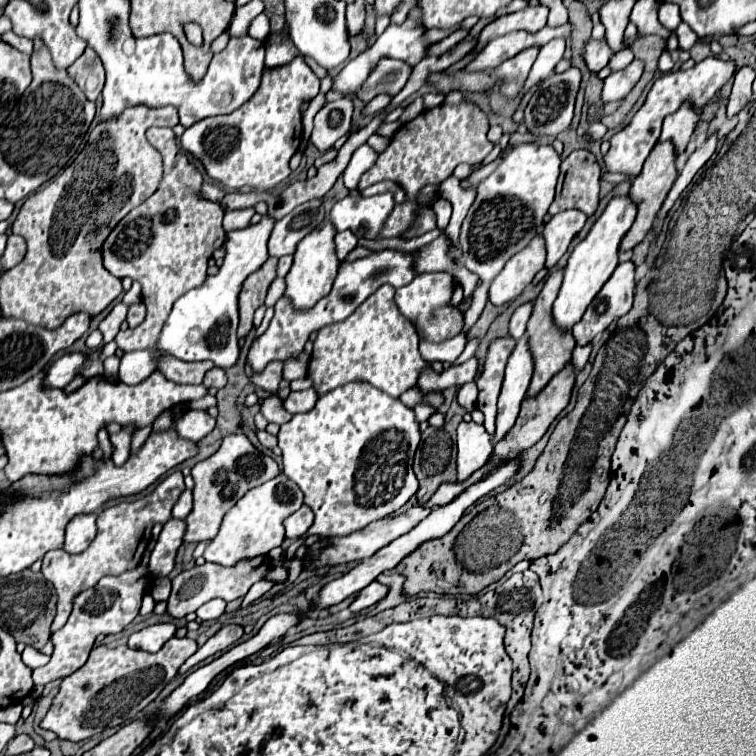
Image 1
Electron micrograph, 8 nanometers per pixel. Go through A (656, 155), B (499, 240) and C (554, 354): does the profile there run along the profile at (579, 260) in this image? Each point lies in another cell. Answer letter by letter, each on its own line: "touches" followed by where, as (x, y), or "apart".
A: touches (632, 222)
B: apart
C: touches (554, 302)

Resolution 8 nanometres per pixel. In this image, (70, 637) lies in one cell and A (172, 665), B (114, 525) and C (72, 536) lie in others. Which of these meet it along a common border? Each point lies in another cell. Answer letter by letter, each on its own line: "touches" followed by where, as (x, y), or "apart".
A: touches (82, 664)
B: touches (87, 589)
C: apart

